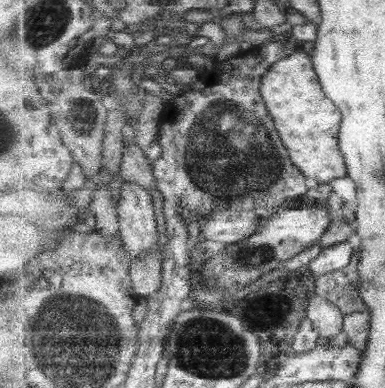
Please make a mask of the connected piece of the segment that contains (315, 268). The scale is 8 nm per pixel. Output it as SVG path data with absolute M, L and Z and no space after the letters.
M343 242L324 248L319 259L315 259L309 268L313 276L318 279L321 276L343 270L351 264L353 257L355 257L355 246L351 242Z

